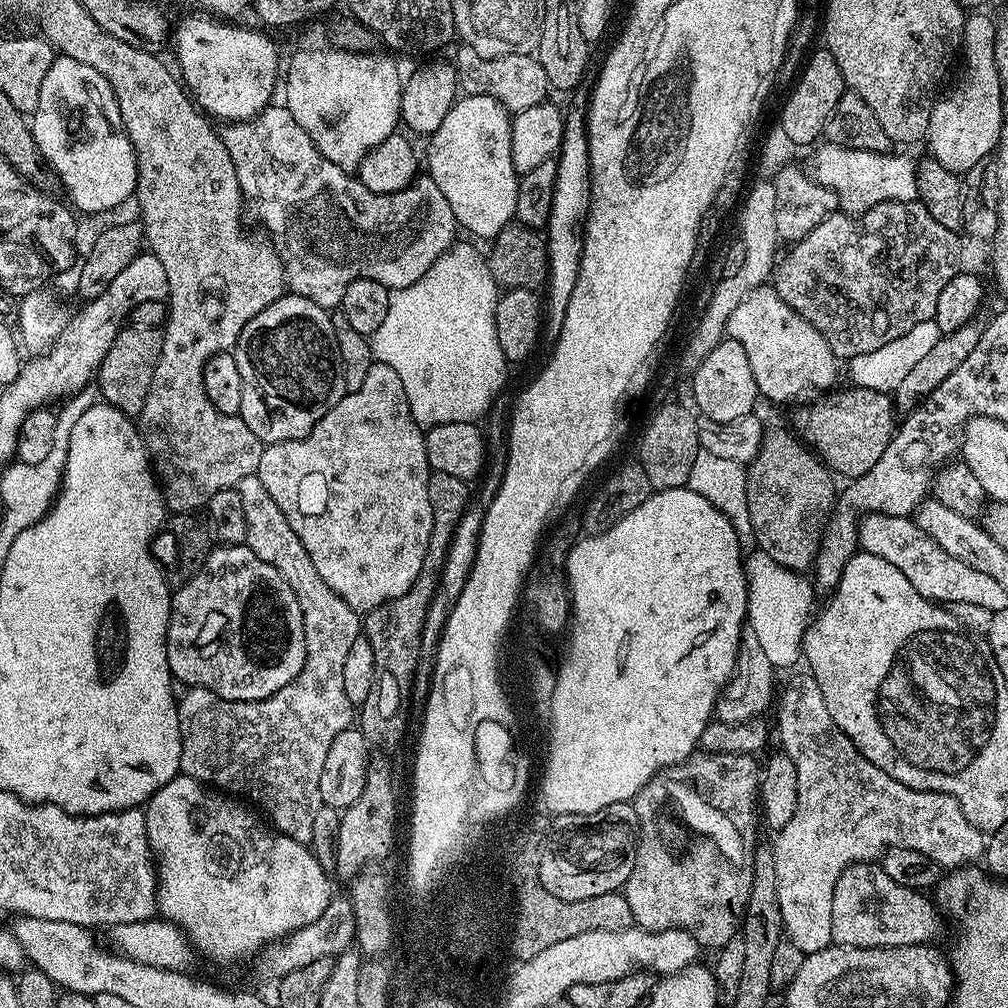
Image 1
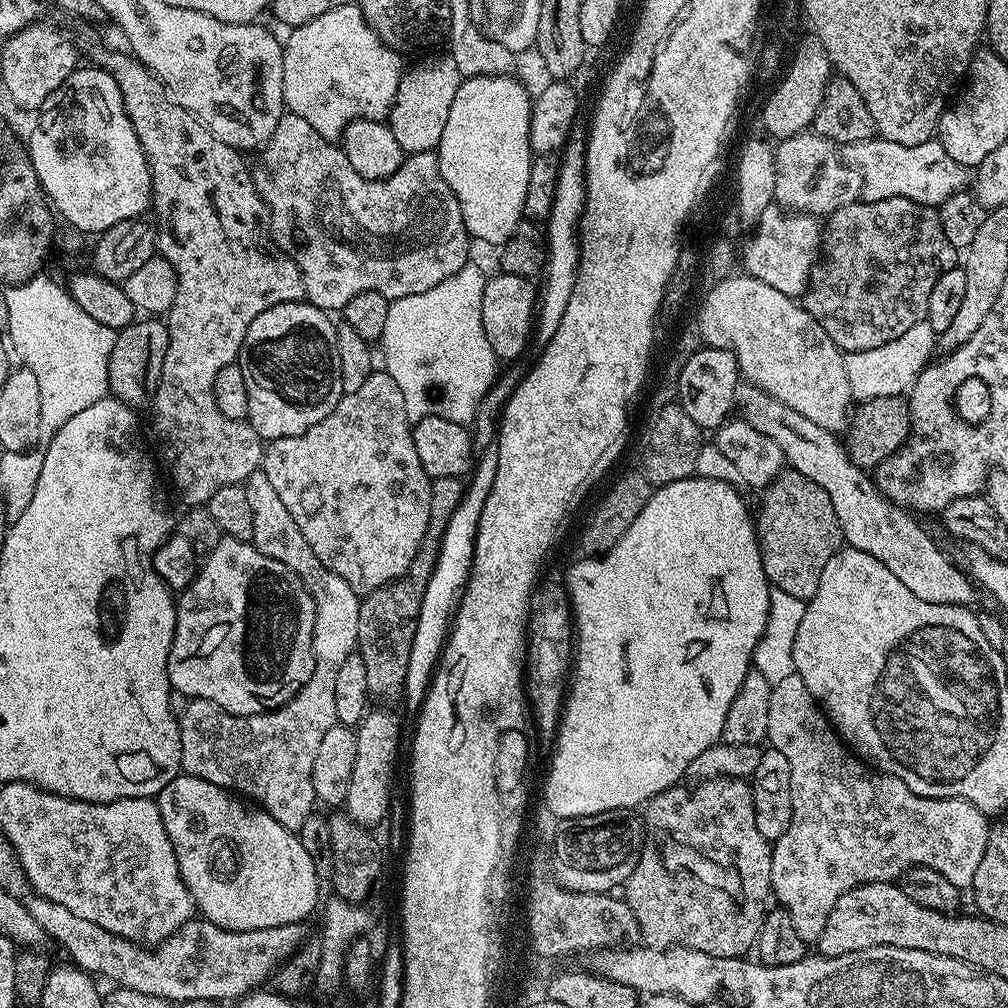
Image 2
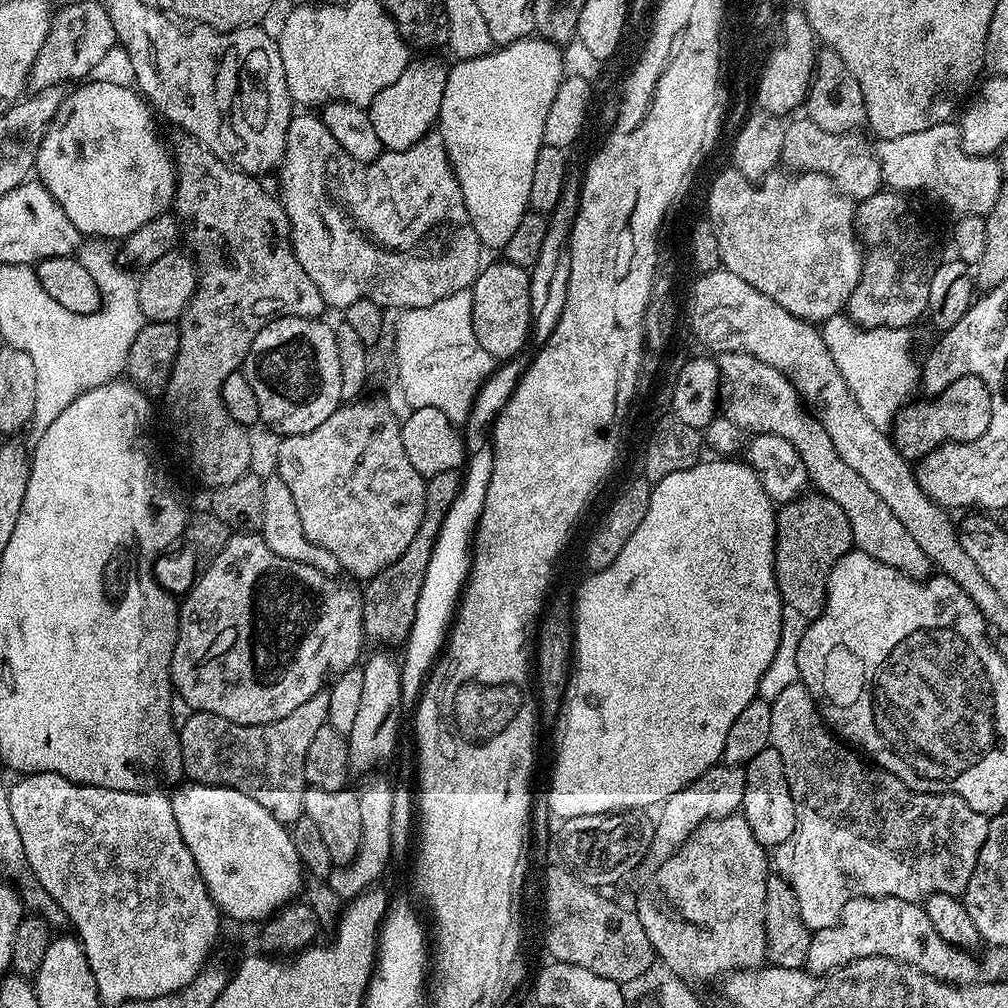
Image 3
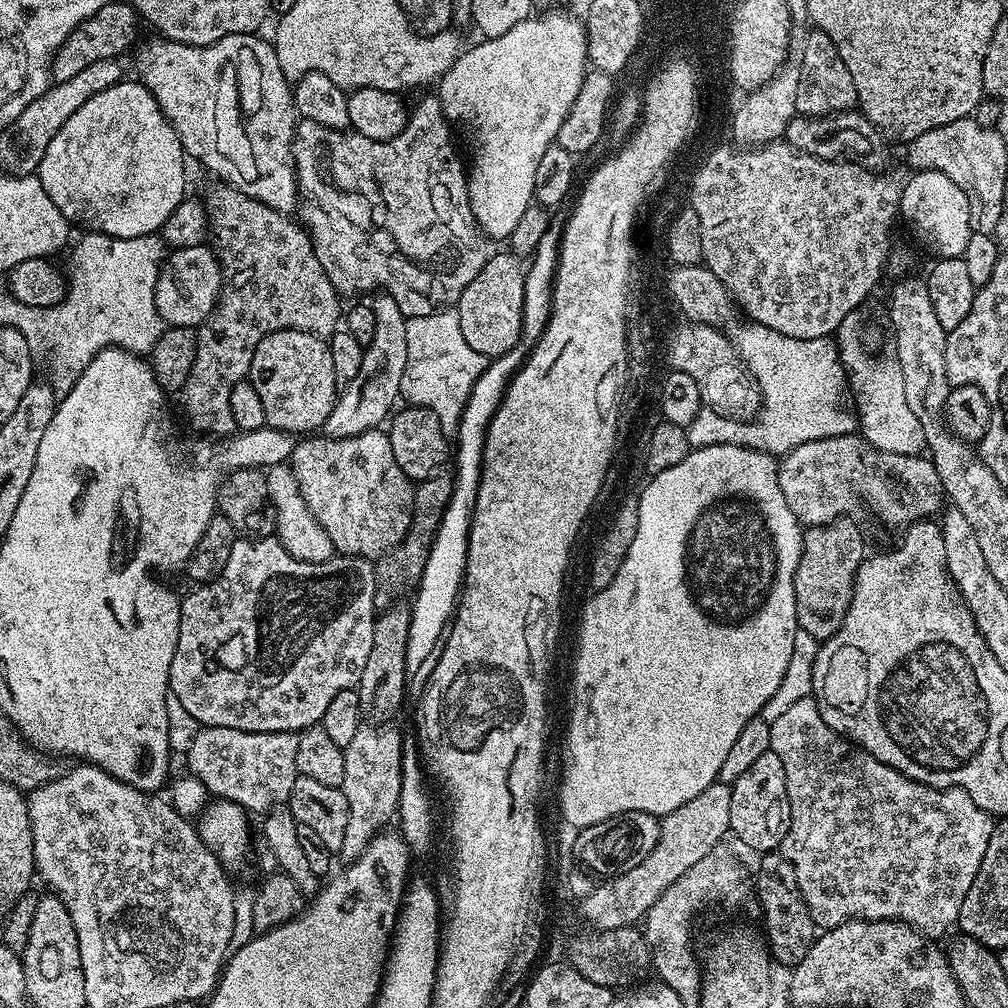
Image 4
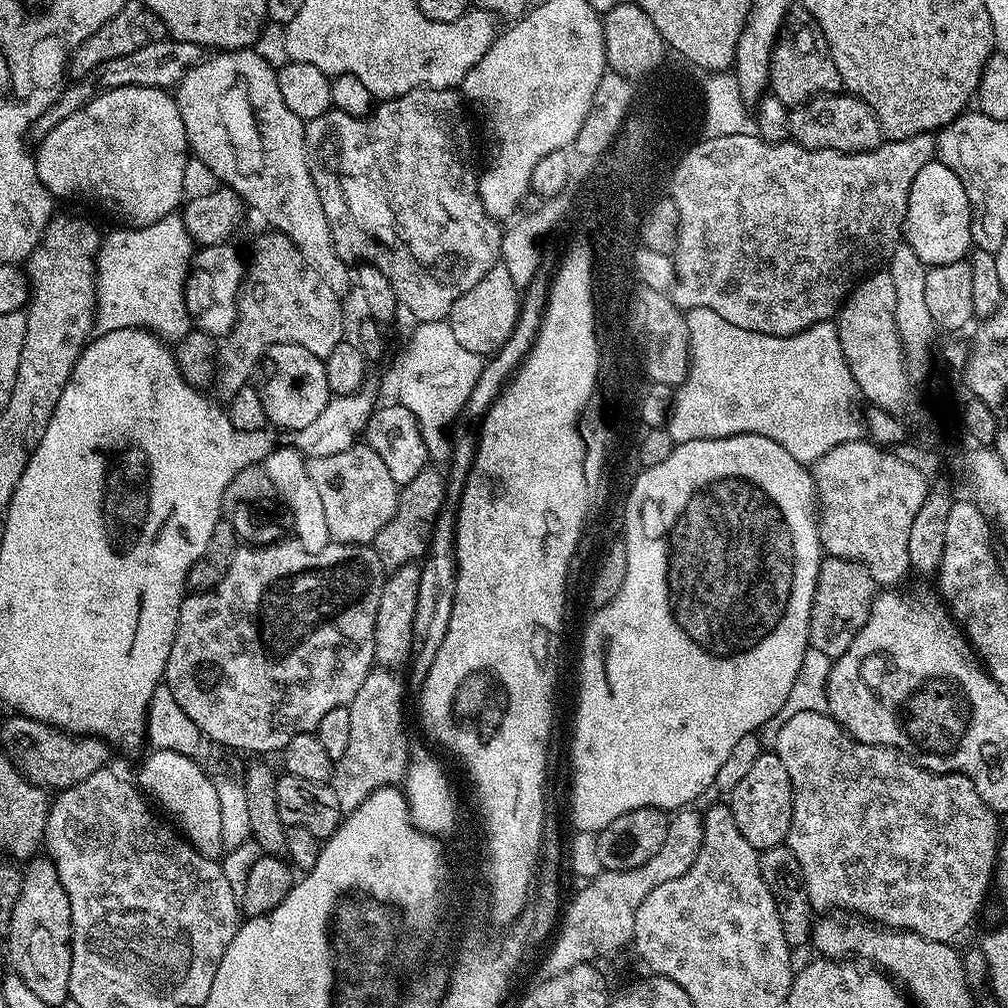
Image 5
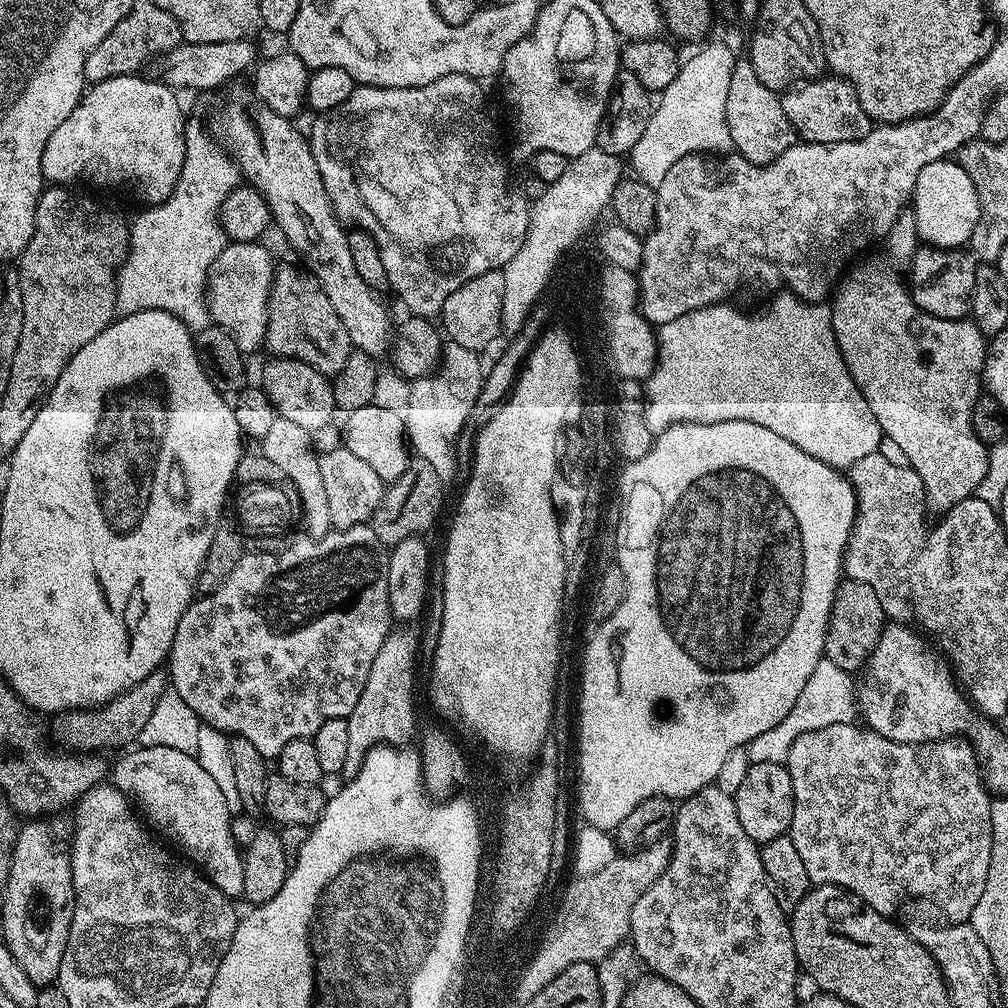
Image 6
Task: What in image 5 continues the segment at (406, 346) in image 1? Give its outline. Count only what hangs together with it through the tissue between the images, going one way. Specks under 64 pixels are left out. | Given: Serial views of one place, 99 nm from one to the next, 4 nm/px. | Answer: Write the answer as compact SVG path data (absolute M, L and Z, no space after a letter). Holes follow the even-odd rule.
M447 319L426 320L415 325L412 337L408 340L408 353L404 356L404 361L400 364L400 377L396 380L396 392L399 403L404 404L414 414L418 426L422 430L422 436L428 447L429 457L433 461L447 461L452 454L452 441L448 427L455 422L463 413L464 404L470 398L474 390L474 382L482 374L485 361L470 350L464 349L458 341L454 339L454 330L450 330Z

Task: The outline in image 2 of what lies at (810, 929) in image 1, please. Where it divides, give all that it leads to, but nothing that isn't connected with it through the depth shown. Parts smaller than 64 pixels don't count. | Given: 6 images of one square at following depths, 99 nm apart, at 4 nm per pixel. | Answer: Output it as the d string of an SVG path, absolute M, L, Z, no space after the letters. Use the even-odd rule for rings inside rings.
M793 674L790 678L782 678L777 684L772 685L767 743L778 749L786 758L786 762L790 762L790 802L792 803L792 824L786 830L786 834L782 834L782 838L778 838L772 844L771 895L775 899L776 896L780 899L777 900L779 907L785 908L790 914L790 919L794 922L794 930L798 930L799 936L804 941L819 941L822 926L826 926L826 918L830 918L830 910L834 910L834 902L838 902L838 898L842 898L842 894L846 894L846 890L850 890L858 884L871 884L874 880L896 882L903 876L907 868L917 868L920 864L930 870L938 870L938 874L942 874L942 878L949 880L955 888L964 890L974 882L974 874L977 873L978 864L986 852L990 829L989 821L984 821L987 820L985 813L979 812L976 807L965 800L939 800L914 794L914 790L910 790L906 786L906 782L869 766L859 755L853 754L848 745L836 735L832 725L828 722L828 717L824 715L820 705L816 703L816 699L810 694L810 690L806 690L806 682L802 682L802 678L798 675Z

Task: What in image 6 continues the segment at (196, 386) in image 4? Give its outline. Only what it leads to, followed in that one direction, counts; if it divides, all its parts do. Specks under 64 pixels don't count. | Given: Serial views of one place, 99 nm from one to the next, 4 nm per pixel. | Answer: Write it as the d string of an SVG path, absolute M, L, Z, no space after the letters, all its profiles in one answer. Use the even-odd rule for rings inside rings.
M300 266L275 269L268 295L268 329L264 344L272 354L306 362L306 366L314 366L314 370L329 378L340 373L354 350L350 334L346 334L346 326L342 326L342 318L338 318L334 306L330 306L330 298L326 298L326 290L322 290L311 272Z

